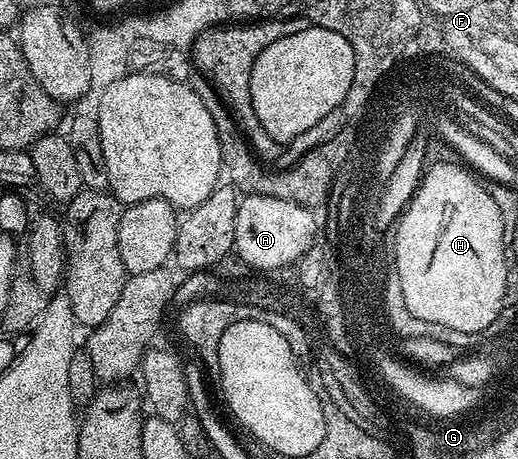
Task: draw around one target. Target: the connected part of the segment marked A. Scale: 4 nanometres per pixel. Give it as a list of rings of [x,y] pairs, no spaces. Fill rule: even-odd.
[[[255,195],[250,197],[246,207],[237,210],[235,225],[235,243],[243,252],[243,257],[250,259],[250,265],[267,266],[276,270],[282,262],[298,255],[302,258],[312,245],[317,242],[315,233],[321,230],[317,215],[277,196]]]

